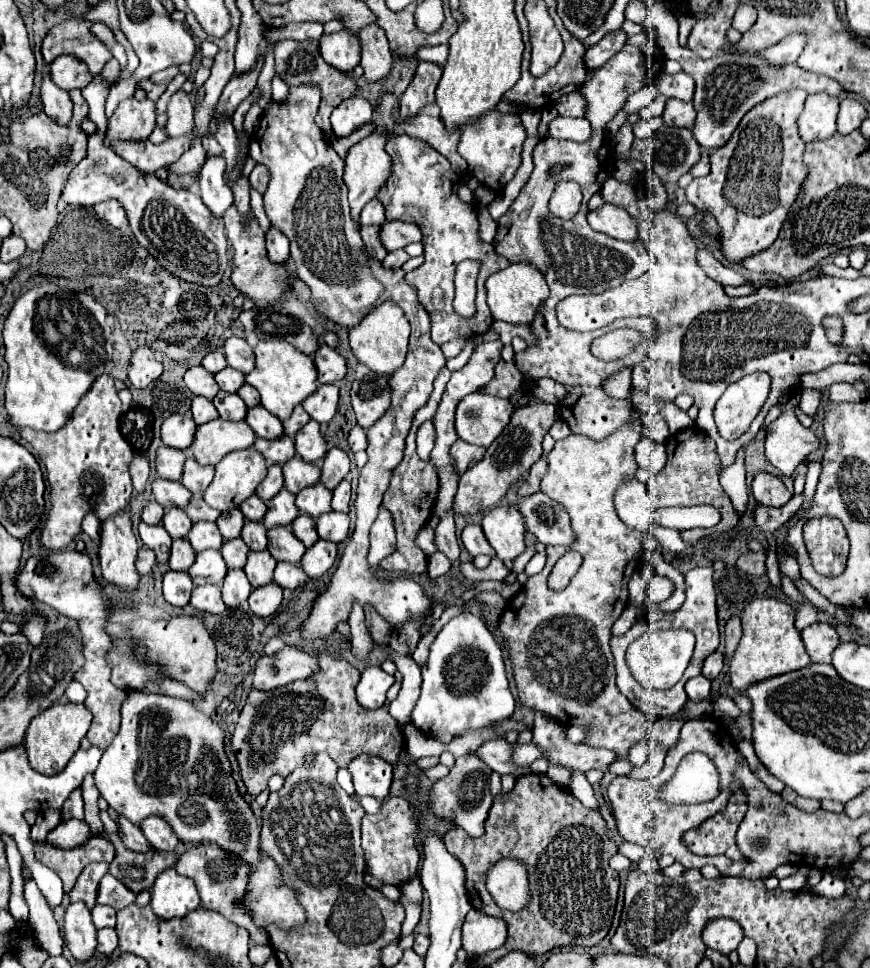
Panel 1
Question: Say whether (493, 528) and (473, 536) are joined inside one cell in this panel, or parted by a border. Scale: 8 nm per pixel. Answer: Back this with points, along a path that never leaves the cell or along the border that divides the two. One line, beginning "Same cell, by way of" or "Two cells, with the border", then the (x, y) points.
Two cells, with the border (480, 524), (490, 546), (495, 550), (495, 557)

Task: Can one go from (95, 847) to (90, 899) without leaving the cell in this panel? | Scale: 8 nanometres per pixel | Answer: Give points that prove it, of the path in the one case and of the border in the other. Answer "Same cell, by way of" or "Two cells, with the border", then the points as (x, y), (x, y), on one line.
Two cells, with the border (69, 893), (74, 889), (82, 870), (88, 864), (97, 862), (107, 862), (110, 864)

